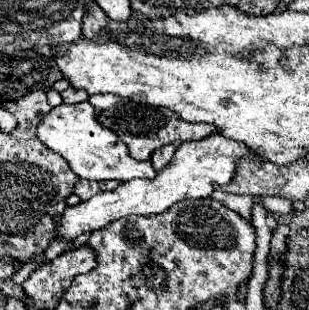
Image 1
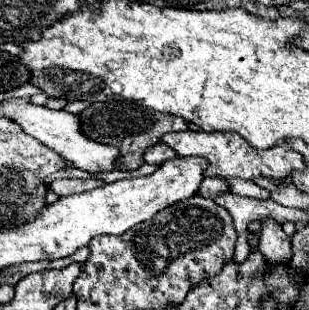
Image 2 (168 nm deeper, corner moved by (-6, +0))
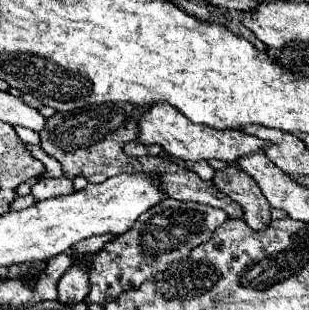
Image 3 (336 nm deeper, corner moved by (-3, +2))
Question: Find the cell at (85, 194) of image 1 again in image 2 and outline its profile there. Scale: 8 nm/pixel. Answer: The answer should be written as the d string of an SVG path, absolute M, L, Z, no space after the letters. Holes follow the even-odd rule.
M57 179L49 187L57 195L65 197L65 195L75 195L75 193L91 191L91 189L101 187L101 185L105 185L105 181L101 181L101 179L85 179L85 181L83 179Z

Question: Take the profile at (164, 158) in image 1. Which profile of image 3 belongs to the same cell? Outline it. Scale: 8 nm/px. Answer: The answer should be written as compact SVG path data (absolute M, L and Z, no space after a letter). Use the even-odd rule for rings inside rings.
M130 141L128 145L124 145L124 153L128 157L144 157L144 155L152 155L152 147L142 145L138 141Z

